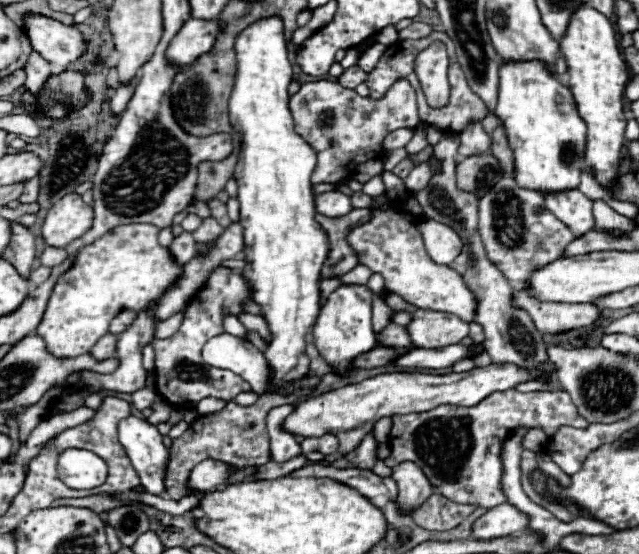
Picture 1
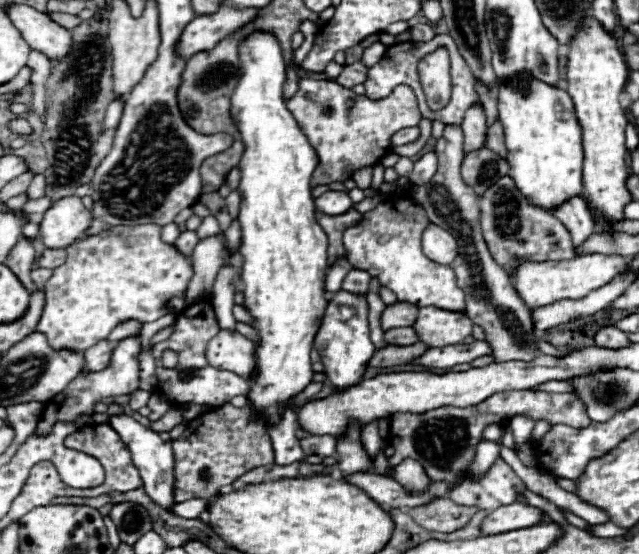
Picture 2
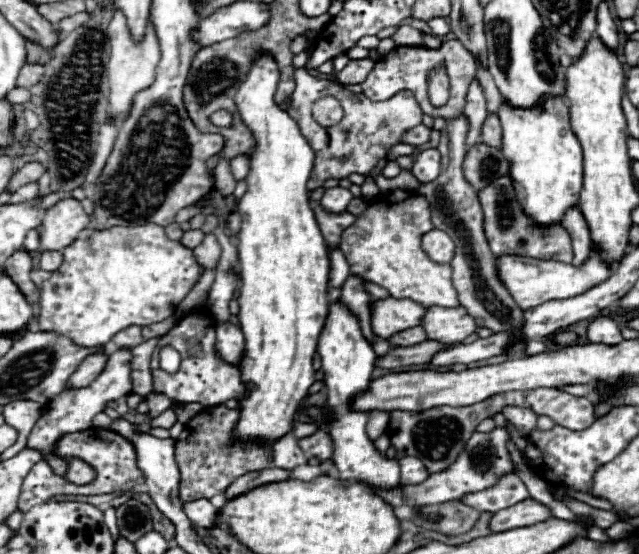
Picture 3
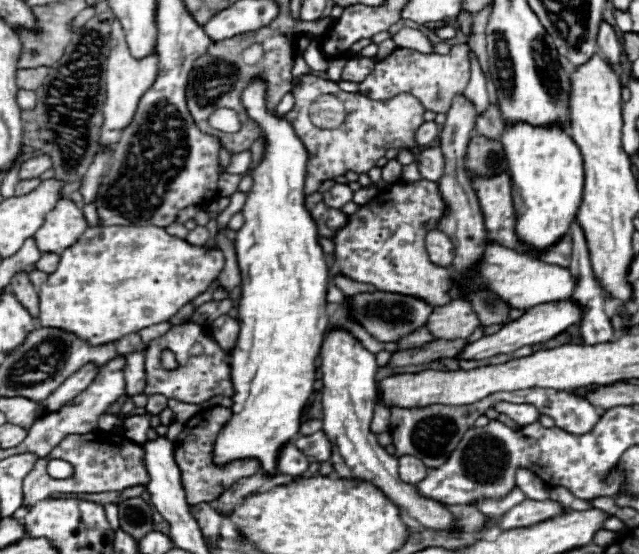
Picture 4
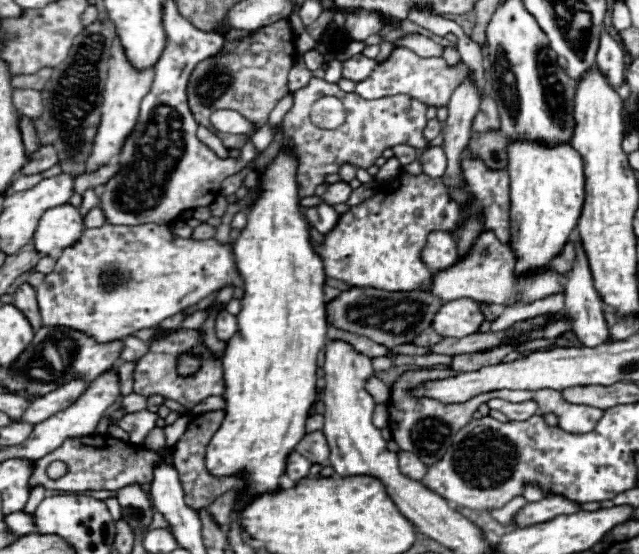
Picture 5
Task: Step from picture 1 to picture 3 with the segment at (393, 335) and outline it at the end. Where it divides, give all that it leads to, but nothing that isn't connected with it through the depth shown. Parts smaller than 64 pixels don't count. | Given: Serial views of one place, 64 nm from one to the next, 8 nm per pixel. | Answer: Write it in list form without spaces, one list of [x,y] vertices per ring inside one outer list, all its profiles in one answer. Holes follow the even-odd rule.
[[[418,326],[418,328],[410,328],[410,330],[404,330],[404,332],[394,334],[388,342],[390,342],[392,346],[402,346],[402,348],[406,348],[406,346],[420,344],[420,342],[424,342],[424,340],[428,340],[428,336],[426,336],[426,332]]]

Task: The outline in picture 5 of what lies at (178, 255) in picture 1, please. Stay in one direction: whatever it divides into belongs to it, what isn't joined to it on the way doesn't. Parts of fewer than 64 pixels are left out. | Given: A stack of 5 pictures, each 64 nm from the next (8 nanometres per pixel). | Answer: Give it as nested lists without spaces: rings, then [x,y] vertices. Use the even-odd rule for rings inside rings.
[[[202,224],[202,226],[194,228],[194,232],[192,232],[192,238],[194,240],[210,240],[214,236],[216,236],[216,228],[214,226],[208,226],[208,224]]]

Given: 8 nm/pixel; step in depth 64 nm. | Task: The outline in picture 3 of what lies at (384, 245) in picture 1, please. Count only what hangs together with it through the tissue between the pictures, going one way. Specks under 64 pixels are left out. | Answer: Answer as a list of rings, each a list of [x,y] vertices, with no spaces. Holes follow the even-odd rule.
[[[392,190],[384,196],[384,204],[386,206],[370,204],[362,214],[356,216],[354,224],[346,228],[340,236],[340,250],[346,256],[346,262],[350,264],[350,274],[386,288],[394,298],[410,298],[426,308],[458,306],[458,294],[452,284],[452,268],[449,264],[434,264],[422,250],[422,236],[424,232],[432,230],[428,198],[414,190]]]

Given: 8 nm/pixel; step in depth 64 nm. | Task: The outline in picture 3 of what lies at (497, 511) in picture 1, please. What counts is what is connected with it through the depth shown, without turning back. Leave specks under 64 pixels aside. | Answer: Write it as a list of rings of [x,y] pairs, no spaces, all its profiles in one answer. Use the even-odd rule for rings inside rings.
[[[522,500],[510,508],[498,510],[492,520],[490,520],[490,528],[492,532],[506,532],[506,530],[514,530],[514,528],[524,528],[524,526],[532,526],[538,522],[544,522],[552,516],[550,508],[536,502],[536,500]]]

